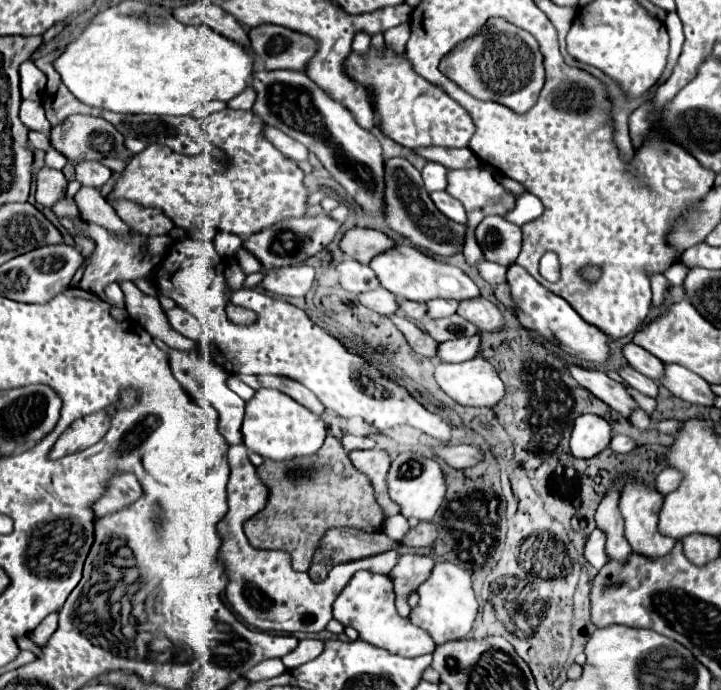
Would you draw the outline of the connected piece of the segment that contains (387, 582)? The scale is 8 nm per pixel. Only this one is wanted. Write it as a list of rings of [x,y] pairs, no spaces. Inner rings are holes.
[[[356,572],[346,588],[338,594],[334,602],[334,618],[358,630],[360,640],[384,648],[398,656],[420,656],[434,652],[434,640],[422,630],[410,624],[406,618],[398,616],[394,608],[394,590],[390,576],[372,574],[372,572]]]

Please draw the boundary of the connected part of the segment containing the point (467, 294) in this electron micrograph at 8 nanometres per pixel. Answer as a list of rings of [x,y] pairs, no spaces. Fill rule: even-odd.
[[[410,244],[392,246],[392,250],[386,250],[374,256],[368,266],[374,270],[380,286],[392,292],[396,298],[414,300],[414,302],[428,302],[432,298],[452,298],[452,300],[462,302],[462,300],[480,296],[478,286],[460,268],[436,262],[424,256],[422,252],[418,252],[416,248],[412,248]]]

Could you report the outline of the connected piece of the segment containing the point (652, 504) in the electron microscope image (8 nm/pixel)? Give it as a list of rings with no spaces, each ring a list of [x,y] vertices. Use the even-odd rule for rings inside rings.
[[[628,484],[628,488],[622,490],[622,496],[620,496],[620,514],[622,514],[624,524],[626,524],[624,536],[626,536],[632,552],[642,554],[642,556],[652,558],[652,560],[658,560],[658,558],[670,554],[674,544],[676,544],[676,540],[660,534],[656,528],[662,500],[664,500],[662,494],[654,492],[654,488],[646,488],[644,484]]]

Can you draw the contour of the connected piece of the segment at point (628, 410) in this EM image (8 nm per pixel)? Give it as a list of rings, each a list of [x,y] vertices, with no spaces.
[[[568,364],[568,368],[570,368],[570,374],[574,376],[574,380],[578,384],[582,384],[586,390],[590,390],[596,398],[606,402],[616,412],[620,412],[626,420],[638,408],[636,400],[630,396],[630,392],[626,390],[626,386],[622,382],[612,380],[604,372],[586,370],[586,368],[580,368],[576,364]]]

